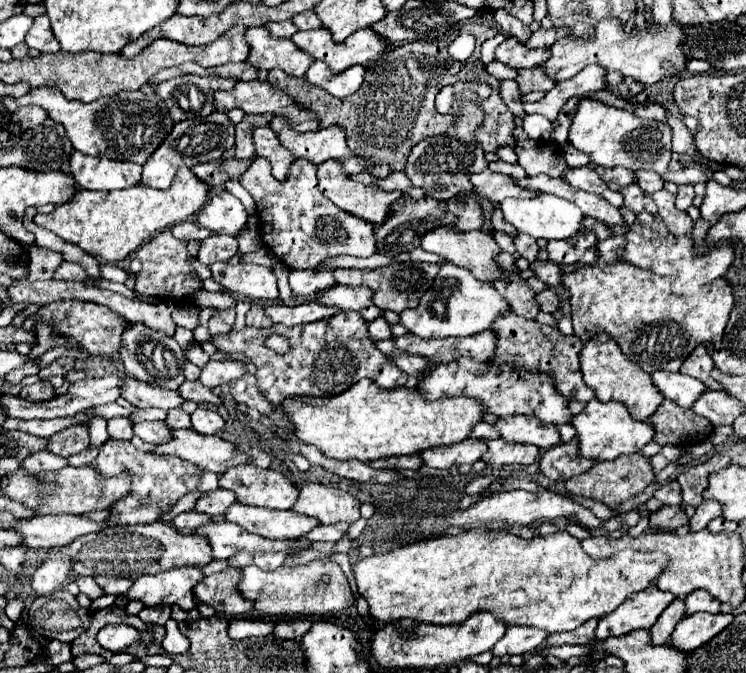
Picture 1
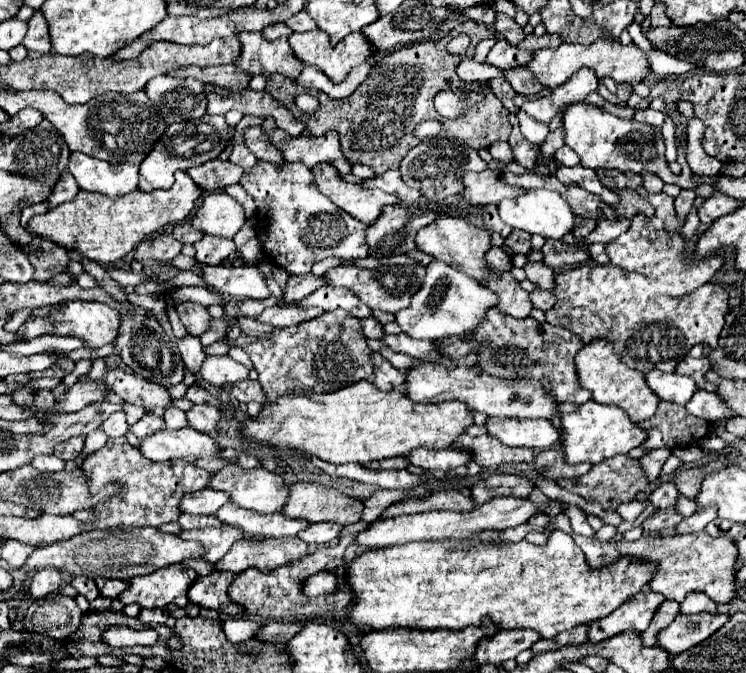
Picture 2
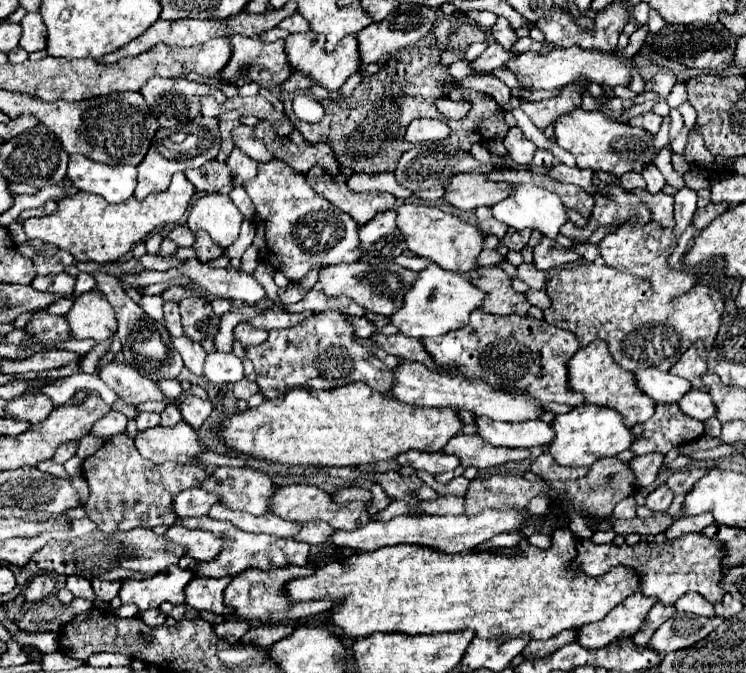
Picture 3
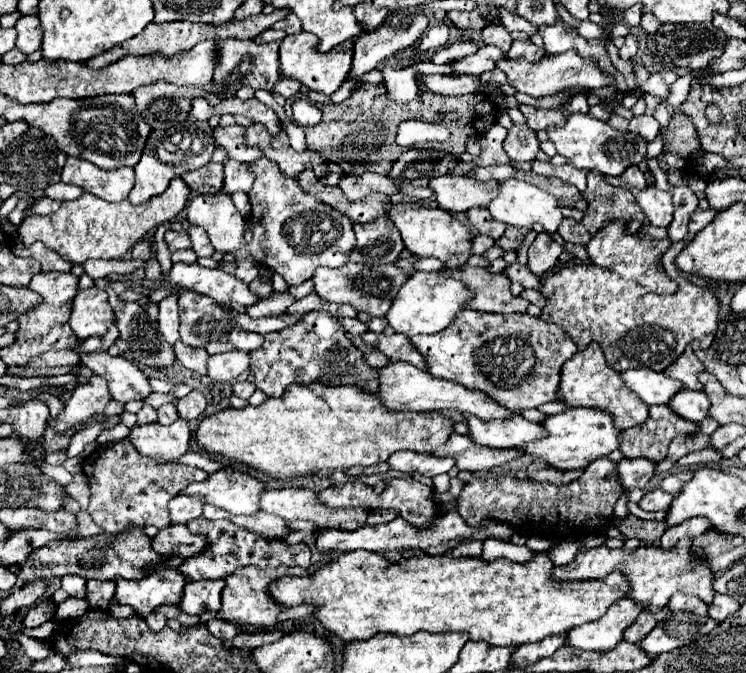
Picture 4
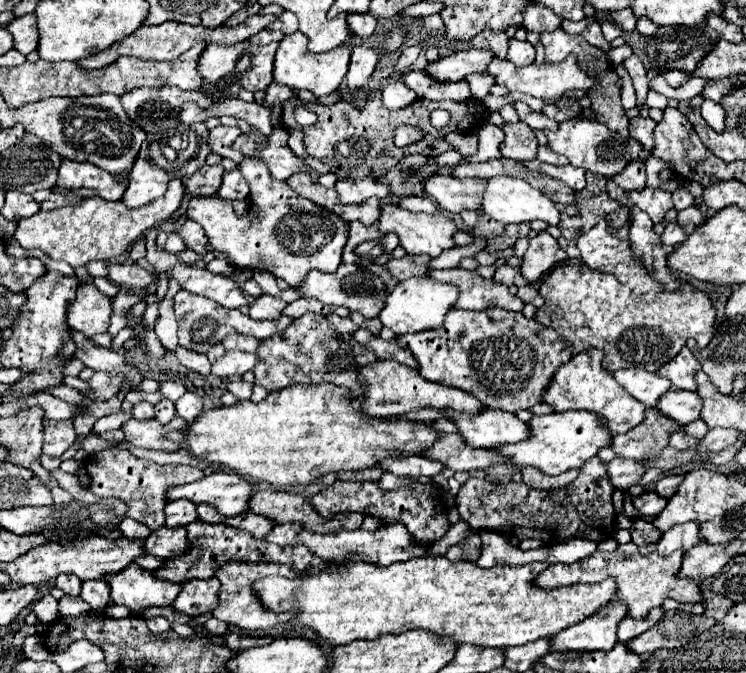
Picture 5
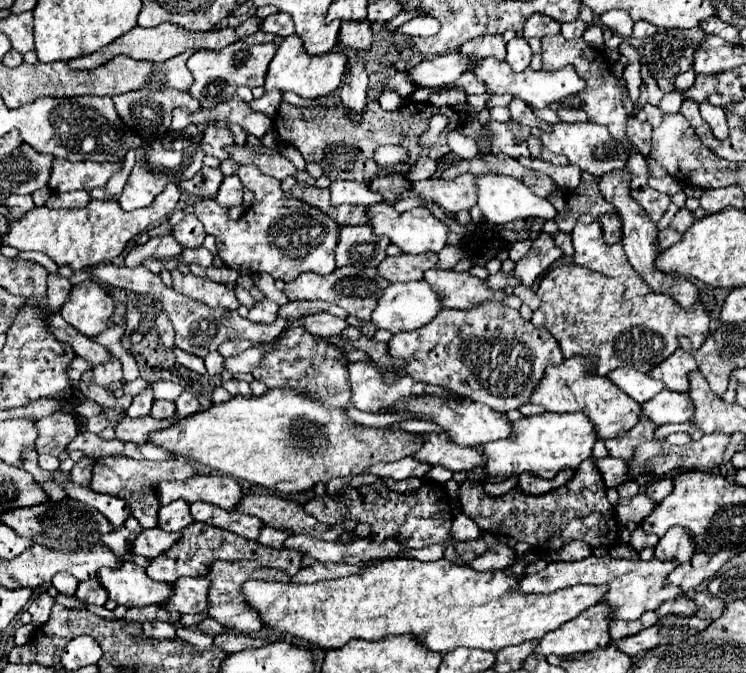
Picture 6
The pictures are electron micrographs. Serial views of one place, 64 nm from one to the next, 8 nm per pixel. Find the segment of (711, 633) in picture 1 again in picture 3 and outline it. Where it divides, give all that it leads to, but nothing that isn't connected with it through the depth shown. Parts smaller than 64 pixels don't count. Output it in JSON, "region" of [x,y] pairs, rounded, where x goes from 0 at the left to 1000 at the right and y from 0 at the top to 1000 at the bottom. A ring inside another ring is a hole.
{"region":[[[906,909],[901,915],[901,921],[893,921],[877,939],[869,960],[885,972],[914,966],[914,963],[922,963],[922,960],[933,957],[936,951],[946,948],[965,927],[968,927],[968,918],[962,918],[962,915],[949,918],[949,915],[928,915],[928,912]]]}

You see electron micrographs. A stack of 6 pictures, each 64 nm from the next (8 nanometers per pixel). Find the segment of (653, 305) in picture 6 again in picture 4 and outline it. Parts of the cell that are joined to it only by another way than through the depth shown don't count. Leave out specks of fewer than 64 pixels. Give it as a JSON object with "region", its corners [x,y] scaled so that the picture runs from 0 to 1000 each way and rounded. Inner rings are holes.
{"region":[[[799,392],[759,395],[729,416],[727,437],[735,452],[724,473],[743,478],[764,496],[775,520],[788,517],[791,508],[802,508],[815,541],[828,553],[861,544],[887,553],[928,505],[941,508],[941,517],[946,520],[962,487],[965,449],[957,434],[930,425],[917,413],[909,419],[912,431],[906,437],[863,437],[858,443],[847,443],[847,419],[831,413],[820,401],[810,401]]]}

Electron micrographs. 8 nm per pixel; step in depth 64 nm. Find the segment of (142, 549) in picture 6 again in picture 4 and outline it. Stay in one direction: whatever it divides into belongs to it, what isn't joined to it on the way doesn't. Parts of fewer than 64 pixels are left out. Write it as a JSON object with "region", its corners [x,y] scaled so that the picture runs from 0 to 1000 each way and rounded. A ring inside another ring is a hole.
{"region":[[[231,779],[212,790],[212,796],[204,799],[204,811],[209,820],[231,823],[231,826],[265,826],[279,814],[279,799],[271,793],[257,793],[247,779]]]}

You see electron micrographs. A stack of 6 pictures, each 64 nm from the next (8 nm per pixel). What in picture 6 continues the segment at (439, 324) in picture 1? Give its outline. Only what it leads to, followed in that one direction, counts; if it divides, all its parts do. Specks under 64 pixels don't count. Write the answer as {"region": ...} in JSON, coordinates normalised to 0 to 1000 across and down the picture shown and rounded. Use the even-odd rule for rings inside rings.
{"region":[[[560,416],[560,419],[531,419],[531,422],[523,422],[517,428],[515,440],[507,446],[504,461],[499,464],[499,478],[507,487],[523,490],[525,496],[552,493],[552,490],[560,490],[560,487],[571,484],[574,478],[579,478],[587,470],[590,461],[592,461],[592,452],[590,452],[587,434],[579,431],[576,422],[571,422],[568,416]]]}

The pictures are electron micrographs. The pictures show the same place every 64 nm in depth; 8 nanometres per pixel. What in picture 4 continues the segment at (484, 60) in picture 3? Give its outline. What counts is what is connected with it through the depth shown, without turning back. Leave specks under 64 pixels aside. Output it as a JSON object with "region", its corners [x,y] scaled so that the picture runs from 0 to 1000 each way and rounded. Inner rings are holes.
{"region":[[[646,68],[638,80],[622,86],[622,89],[614,89],[614,92],[606,92],[609,98],[609,110],[649,110],[649,107],[657,107],[662,104],[665,92],[678,86],[678,80],[665,71],[665,68]]]}

